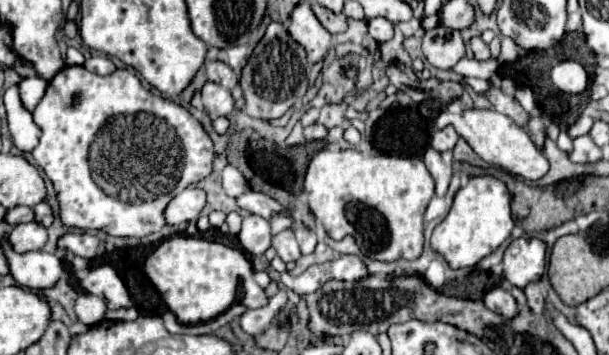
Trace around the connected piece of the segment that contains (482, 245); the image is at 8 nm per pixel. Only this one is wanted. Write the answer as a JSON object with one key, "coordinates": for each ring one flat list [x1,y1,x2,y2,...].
{"coordinates":[[492,175,472,177,466,187,458,189,446,219,436,225,432,233,432,249,444,255,452,269,474,267,510,237,512,227,514,219,510,215,510,193,506,185]]}

